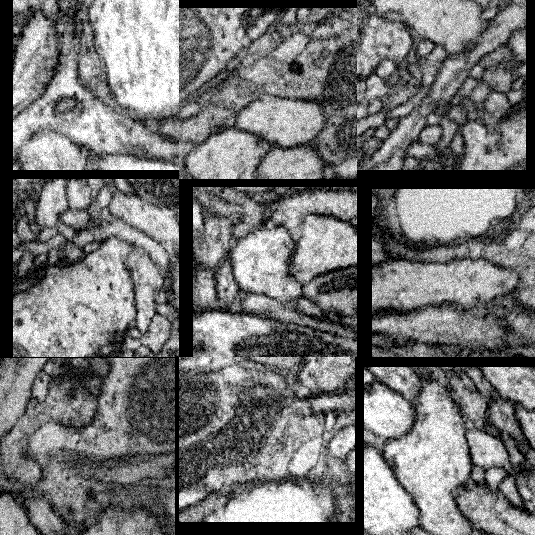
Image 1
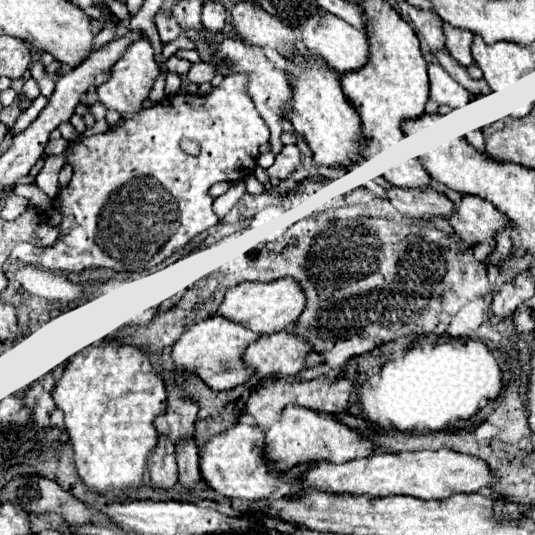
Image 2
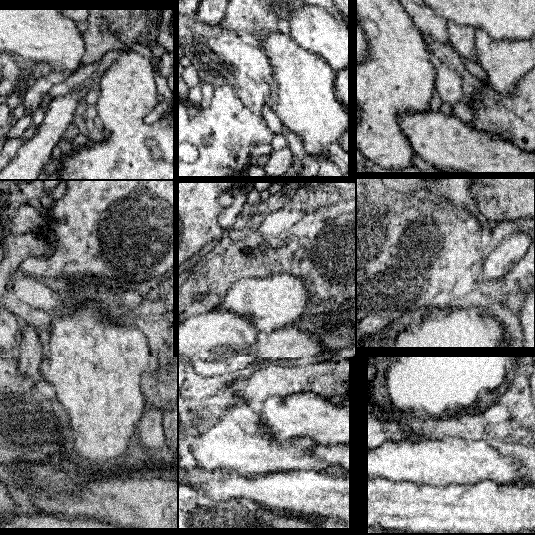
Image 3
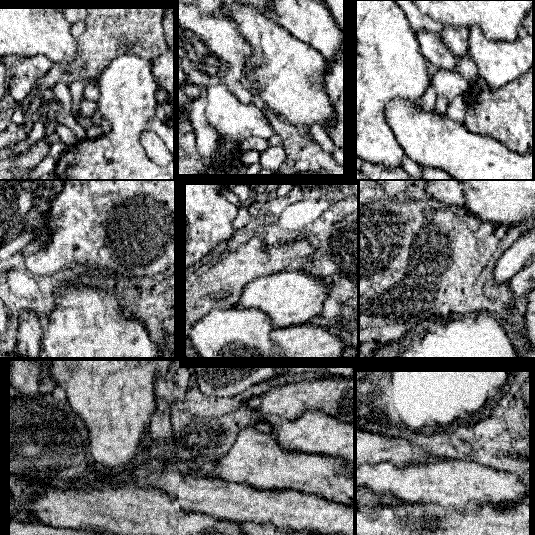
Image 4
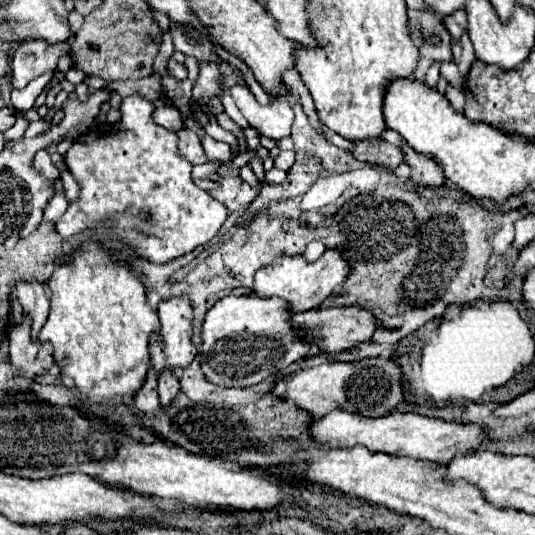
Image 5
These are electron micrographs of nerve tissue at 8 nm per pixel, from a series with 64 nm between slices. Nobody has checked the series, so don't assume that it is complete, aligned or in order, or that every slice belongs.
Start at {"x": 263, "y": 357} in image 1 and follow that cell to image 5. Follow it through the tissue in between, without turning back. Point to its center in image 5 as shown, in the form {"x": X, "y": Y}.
{"x": 380, "y": 154}

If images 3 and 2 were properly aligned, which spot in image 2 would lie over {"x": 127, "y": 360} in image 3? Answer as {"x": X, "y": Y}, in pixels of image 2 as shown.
{"x": 137, "y": 380}

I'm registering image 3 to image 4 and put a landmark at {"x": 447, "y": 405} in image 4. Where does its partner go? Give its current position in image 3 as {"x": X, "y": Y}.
{"x": 464, "y": 388}

